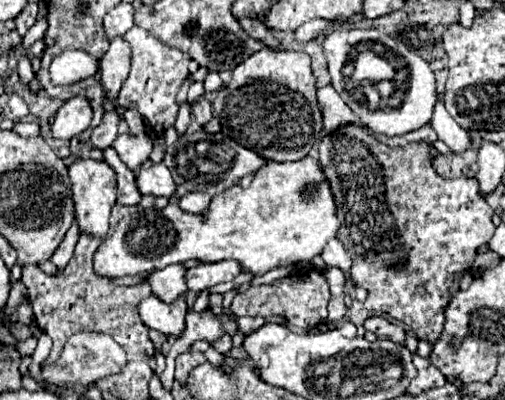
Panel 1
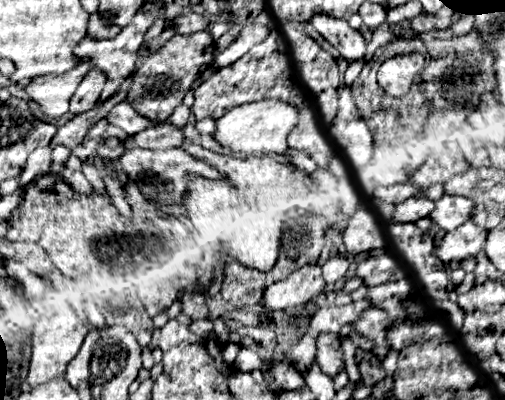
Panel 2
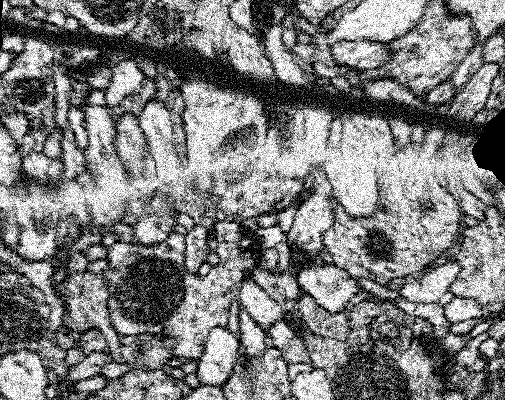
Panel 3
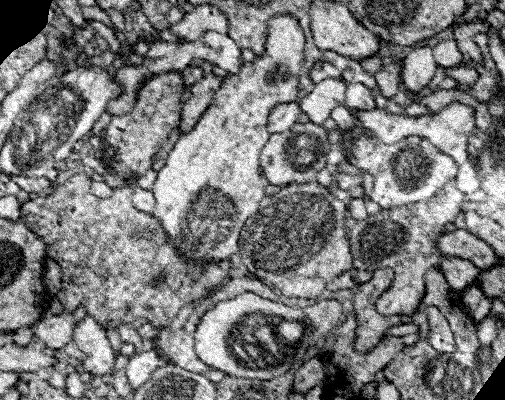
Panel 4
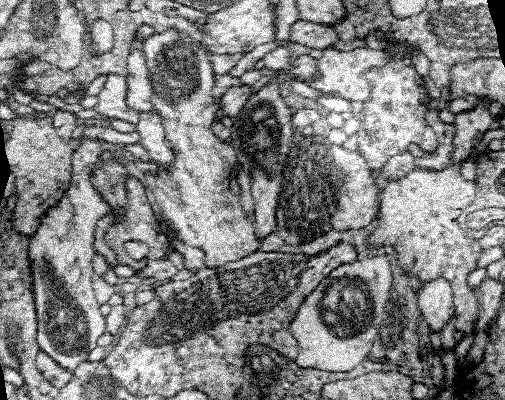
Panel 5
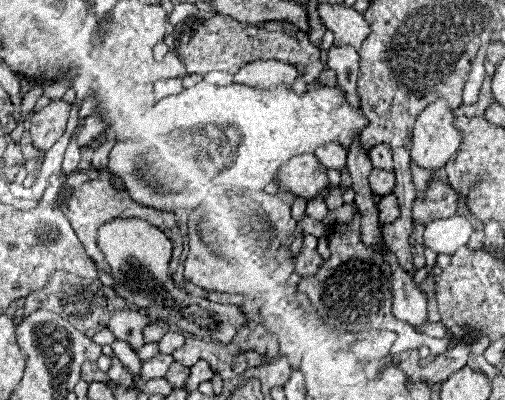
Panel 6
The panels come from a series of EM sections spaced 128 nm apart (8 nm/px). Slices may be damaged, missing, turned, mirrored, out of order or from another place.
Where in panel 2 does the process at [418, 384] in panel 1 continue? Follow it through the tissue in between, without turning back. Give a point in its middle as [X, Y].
[118, 7]

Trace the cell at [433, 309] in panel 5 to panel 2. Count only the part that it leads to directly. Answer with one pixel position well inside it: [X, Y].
[296, 291]

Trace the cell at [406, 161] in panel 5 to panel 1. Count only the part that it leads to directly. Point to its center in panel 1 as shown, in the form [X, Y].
[253, 26]

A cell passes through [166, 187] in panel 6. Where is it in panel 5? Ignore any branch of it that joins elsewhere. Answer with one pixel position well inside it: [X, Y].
[204, 200]

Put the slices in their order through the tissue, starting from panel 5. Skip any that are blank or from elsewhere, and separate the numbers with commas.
5, 1, 4, 6, 3, 2

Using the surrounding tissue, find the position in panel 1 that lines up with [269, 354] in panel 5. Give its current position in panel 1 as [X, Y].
[428, 163]

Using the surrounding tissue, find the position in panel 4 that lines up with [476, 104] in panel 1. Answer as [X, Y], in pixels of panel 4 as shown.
[169, 397]

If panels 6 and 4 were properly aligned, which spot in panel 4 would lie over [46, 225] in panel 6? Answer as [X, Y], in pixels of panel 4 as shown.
[166, 388]

